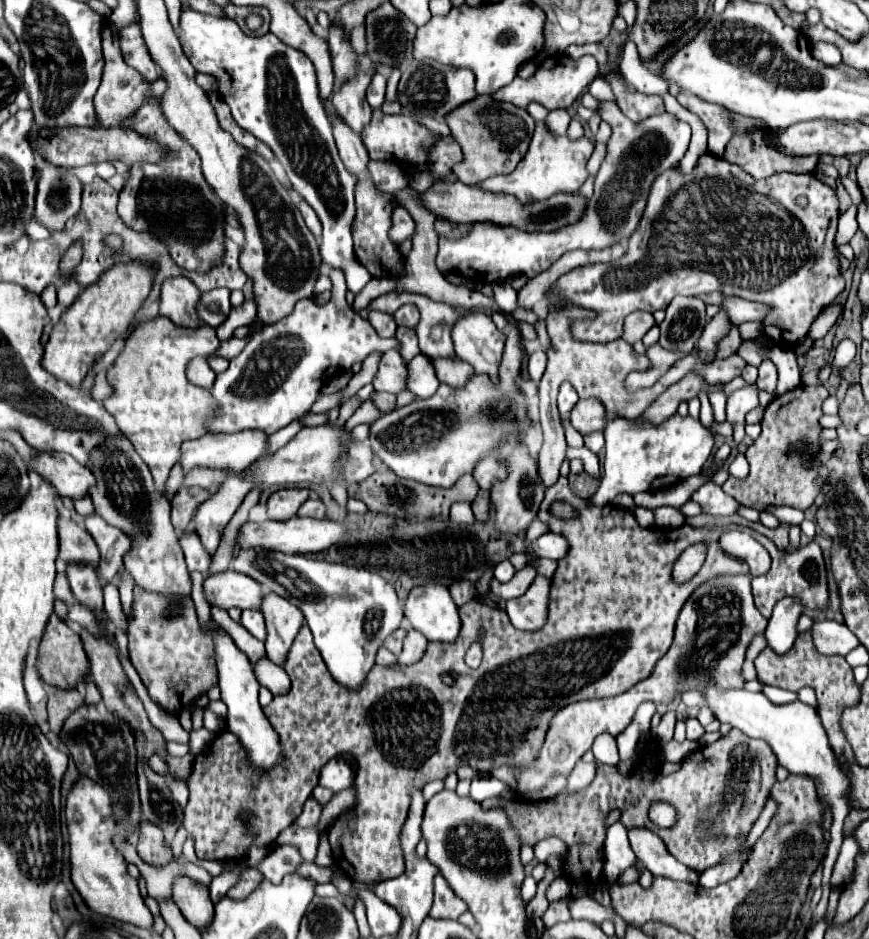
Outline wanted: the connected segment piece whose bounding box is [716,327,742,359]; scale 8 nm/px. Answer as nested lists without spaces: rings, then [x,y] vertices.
[[[732,327],[732,331],[728,331],[728,335],[724,339],[720,339],[720,347],[716,349],[716,359],[724,359],[724,357],[730,357],[732,353],[736,353],[740,343],[742,343],[742,337],[740,337],[738,329]]]

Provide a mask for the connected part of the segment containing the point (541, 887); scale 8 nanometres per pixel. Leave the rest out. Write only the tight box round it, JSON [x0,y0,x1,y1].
[526,869,554,919]

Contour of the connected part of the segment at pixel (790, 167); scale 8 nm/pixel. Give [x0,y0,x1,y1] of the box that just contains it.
[724,129,818,177]

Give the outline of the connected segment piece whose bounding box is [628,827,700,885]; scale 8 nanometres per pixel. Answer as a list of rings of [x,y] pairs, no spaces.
[[[636,827],[628,831],[628,839],[632,845],[632,851],[636,853],[636,859],[652,873],[676,881],[688,881],[698,883],[698,873],[690,867],[684,867],[678,859],[670,855],[670,851],[664,847],[664,841],[652,833],[646,827]]]

